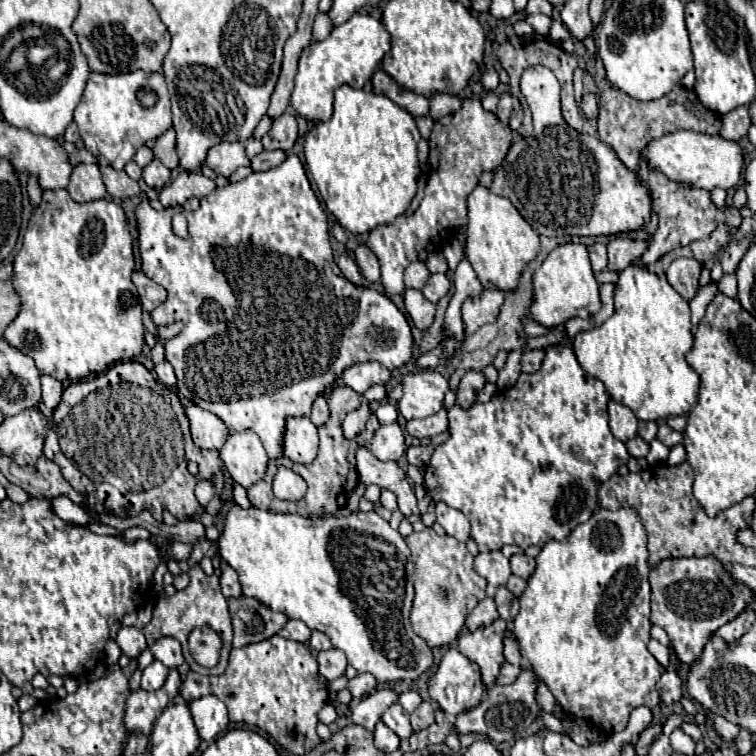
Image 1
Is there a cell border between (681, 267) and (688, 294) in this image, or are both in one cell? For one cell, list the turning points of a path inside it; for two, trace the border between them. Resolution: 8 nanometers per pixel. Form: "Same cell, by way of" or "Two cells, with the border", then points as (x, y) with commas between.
Same cell, by way of (689, 291)

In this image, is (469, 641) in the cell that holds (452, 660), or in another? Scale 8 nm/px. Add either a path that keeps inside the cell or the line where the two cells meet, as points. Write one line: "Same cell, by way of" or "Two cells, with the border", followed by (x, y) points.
Two cells, with the border (455, 645), (466, 658), (476, 662), (480, 667), (481, 679), (486, 688)

